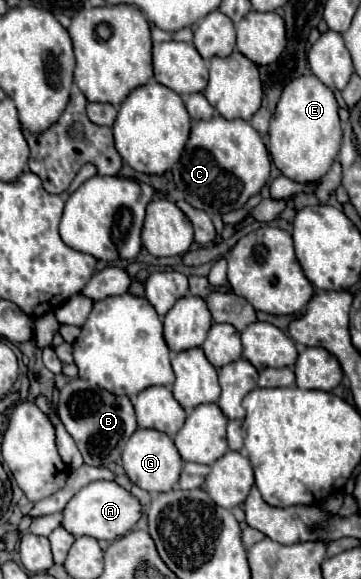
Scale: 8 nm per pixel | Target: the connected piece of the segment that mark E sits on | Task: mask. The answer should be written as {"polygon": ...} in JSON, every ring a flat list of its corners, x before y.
{"polygon":[[301,75,285,85,269,123,269,153,275,167,297,183,319,181,333,165,341,147,337,101,327,85,313,75]]}

